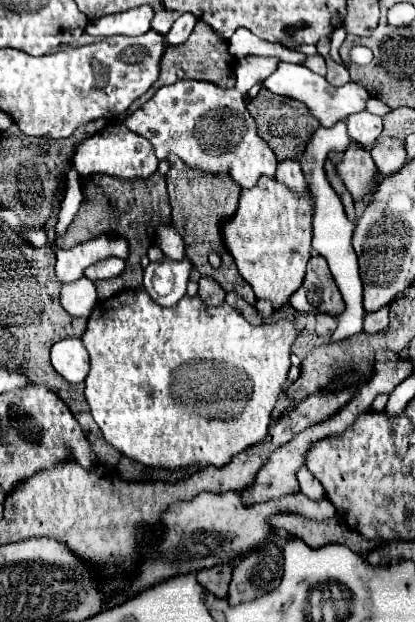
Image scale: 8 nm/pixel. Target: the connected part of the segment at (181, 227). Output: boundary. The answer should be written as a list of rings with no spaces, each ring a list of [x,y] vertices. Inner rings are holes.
[[[174,154],[168,156],[166,160],[170,164],[166,182],[168,182],[168,194],[170,194],[170,206],[172,206],[172,224],[186,242],[186,258],[190,258],[190,262],[196,266],[196,270],[202,276],[212,276],[216,282],[220,282],[220,286],[226,292],[240,292],[240,294],[244,292],[244,300],[250,306],[254,306],[256,296],[250,290],[250,286],[242,282],[242,278],[238,276],[232,264],[232,256],[228,254],[222,238],[222,222],[230,220],[232,214],[236,212],[242,188],[228,174],[210,174],[210,172],[192,168],[184,164],[180,158],[176,158]],[[210,252],[218,252],[222,256],[222,266],[218,270],[208,264]]]

